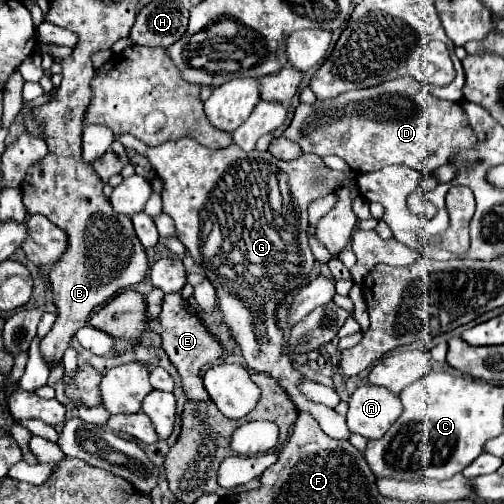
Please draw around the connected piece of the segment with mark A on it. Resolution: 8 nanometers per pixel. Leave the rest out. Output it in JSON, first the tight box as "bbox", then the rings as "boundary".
{"bbox":[346,385,402,439],"boundary":[[[362,385],[348,399],[346,421],[352,433],[366,439],[380,439],[400,413],[402,403],[394,393],[376,385]]]}

